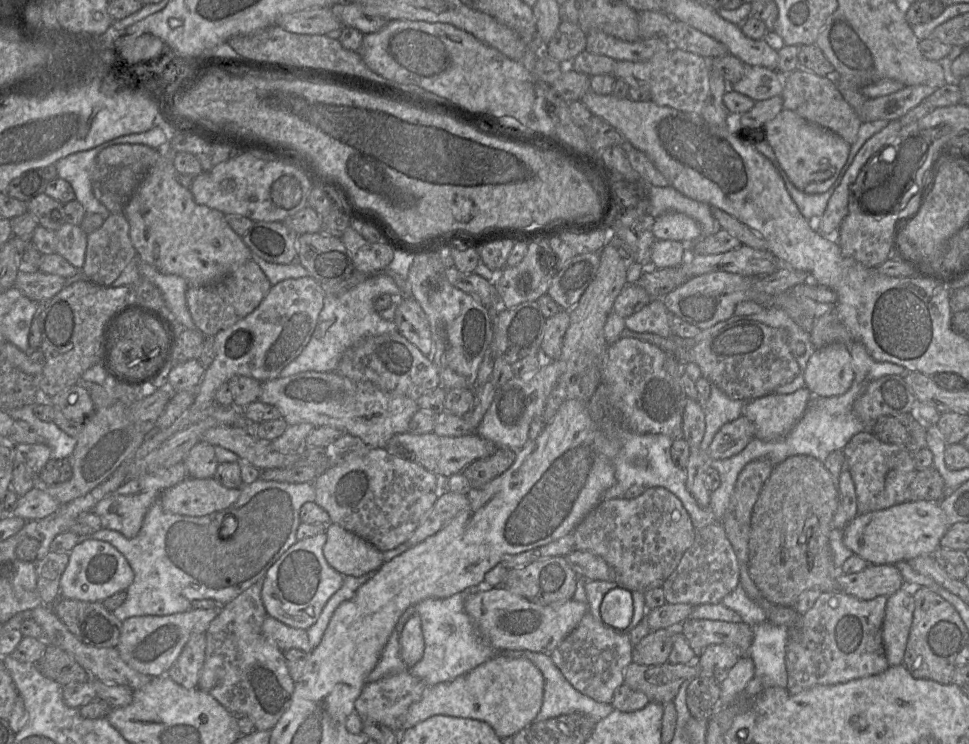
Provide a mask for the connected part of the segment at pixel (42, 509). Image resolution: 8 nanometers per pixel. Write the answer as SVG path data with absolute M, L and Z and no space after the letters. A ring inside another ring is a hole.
M33 487L25 495L18 497L13 516L26 521L42 519L55 512L60 505L52 496Z

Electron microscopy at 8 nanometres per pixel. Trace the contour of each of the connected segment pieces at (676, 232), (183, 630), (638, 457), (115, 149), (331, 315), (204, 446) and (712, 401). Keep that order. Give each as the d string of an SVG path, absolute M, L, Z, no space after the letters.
M666 212L659 216L652 228L656 240L671 240L691 245L702 237L700 225L679 212Z
M220 605L213 609L189 609L166 616L133 616L122 622L116 646L122 660L132 669L151 676L165 676L193 634L205 633L218 615Z
M618 428L614 434L622 440L622 447L614 460L615 483L602 495L601 502L621 498L633 485L641 485L646 489L663 487L673 493L688 512L696 531L717 522L710 507L700 506L687 489L687 473L677 467L670 454L674 439L664 434L639 434L624 428Z
M140 144L114 145L102 150L92 171L92 191L110 213L124 213L135 190L160 157L160 151Z
M385 273L371 275L339 296L325 296L323 309L309 343L300 355L280 372L278 378L310 371L335 372L345 352L359 341L369 336L396 332L395 321L383 319L373 308L374 299L382 294L389 294L395 299L401 298L401 290L396 282Z
M200 441L190 449L183 460L188 477L213 478L219 464L214 447L206 441Z
M711 384L710 398L702 405L705 415L705 433L700 444L700 450L707 452L715 434L722 426L738 419L746 401L735 400L728 397L716 385Z

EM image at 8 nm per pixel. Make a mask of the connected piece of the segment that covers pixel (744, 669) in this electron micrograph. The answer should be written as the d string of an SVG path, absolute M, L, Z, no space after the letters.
M742 655L737 663L720 679L720 706L727 706L736 701L755 676L753 660Z

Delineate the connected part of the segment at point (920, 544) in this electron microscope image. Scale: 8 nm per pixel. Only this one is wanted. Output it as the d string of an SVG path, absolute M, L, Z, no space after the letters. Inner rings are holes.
M906 501L884 510L857 514L843 529L843 543L869 565L896 565L920 555L933 555L949 527L939 502Z

